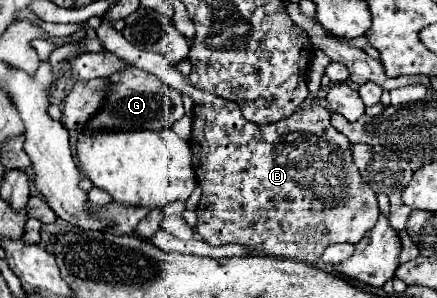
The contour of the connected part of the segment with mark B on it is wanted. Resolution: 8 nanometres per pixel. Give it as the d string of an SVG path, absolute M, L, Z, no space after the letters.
M102 16L98 26L98 38L102 40L104 48L114 52L118 58L148 70L162 78L174 90L188 94L194 100L194 114L192 114L192 166L202 186L202 198L198 202L198 226L196 232L212 246L222 244L242 244L262 254L270 256L284 256L290 260L304 260L304 264L316 264L326 246L336 242L350 242L358 244L368 230L374 228L380 210L376 192L362 182L362 176L352 160L350 140L336 132L330 124L330 112L318 104L304 104L292 116L266 126L256 126L244 120L242 110L220 96L206 94L194 86L190 86L188 78L180 74L174 66L166 64L164 56L154 52L144 52L132 46L122 32L114 30L110 20Z

